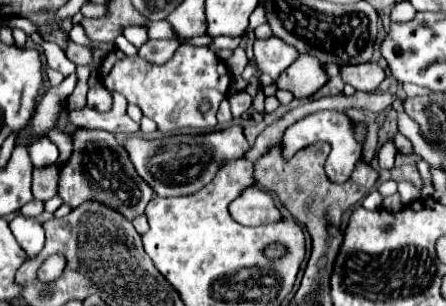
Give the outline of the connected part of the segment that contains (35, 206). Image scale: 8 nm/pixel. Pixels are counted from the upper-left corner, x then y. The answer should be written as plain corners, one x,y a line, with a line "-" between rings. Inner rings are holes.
34,199
30,203
24,205
20,212
27,217
36,217
44,211
44,202

